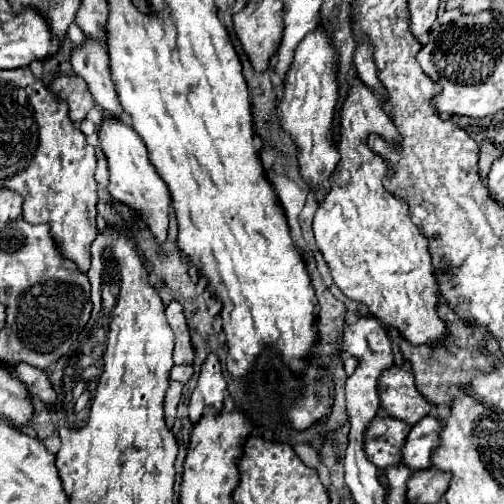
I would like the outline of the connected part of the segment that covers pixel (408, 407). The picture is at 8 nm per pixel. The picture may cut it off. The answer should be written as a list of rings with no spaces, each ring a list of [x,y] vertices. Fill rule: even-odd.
[[[390,366],[378,376],[380,408],[392,418],[414,426],[430,412],[430,402],[416,390],[410,370]]]

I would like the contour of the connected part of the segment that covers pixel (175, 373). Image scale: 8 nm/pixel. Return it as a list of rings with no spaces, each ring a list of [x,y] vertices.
[[[174,366],[172,370],[170,370],[170,380],[178,380],[178,382],[186,382],[190,376],[192,376],[192,366]]]

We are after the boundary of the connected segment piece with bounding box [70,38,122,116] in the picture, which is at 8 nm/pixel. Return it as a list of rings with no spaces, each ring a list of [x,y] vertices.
[[[86,38],[82,46],[72,48],[70,62],[74,72],[88,84],[96,104],[112,116],[120,116],[122,106],[118,104],[114,84],[110,84],[110,68],[106,60],[106,48],[102,46],[102,42]]]

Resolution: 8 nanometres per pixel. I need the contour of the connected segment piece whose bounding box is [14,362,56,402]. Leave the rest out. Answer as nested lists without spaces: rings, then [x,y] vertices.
[[[18,362],[14,366],[16,370],[16,376],[26,384],[26,388],[30,390],[32,396],[38,396],[42,398],[44,402],[54,402],[56,400],[56,392],[48,380],[48,372],[46,370],[40,370],[40,368],[34,368],[30,364],[22,364]]]

